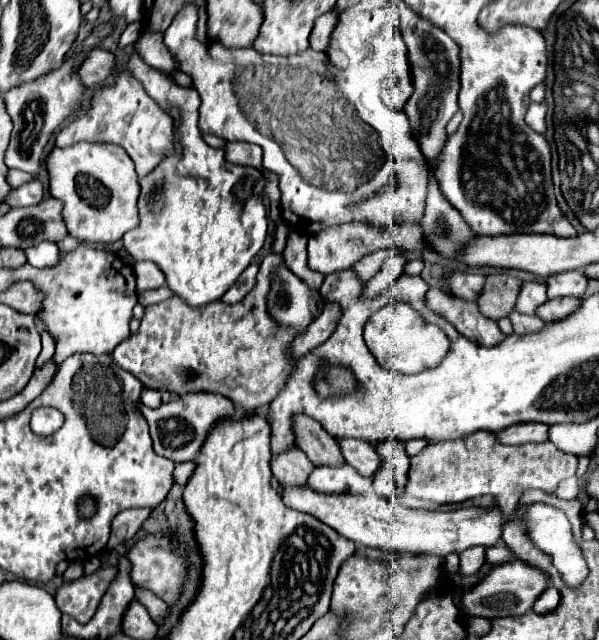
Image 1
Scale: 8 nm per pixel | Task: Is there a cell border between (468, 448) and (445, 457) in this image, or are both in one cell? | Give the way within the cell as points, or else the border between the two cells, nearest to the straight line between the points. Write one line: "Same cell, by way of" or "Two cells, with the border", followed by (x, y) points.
Same cell, by way of (465, 464)

